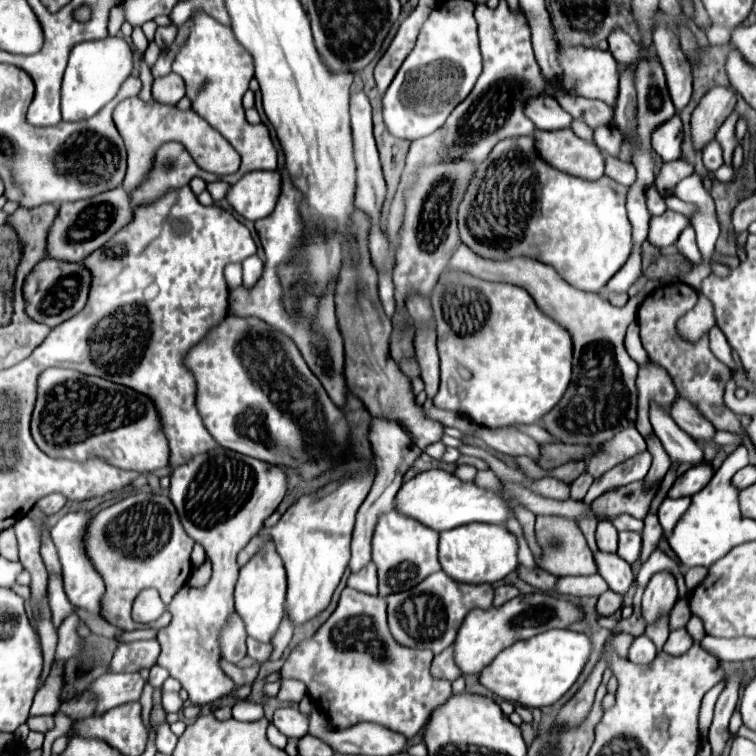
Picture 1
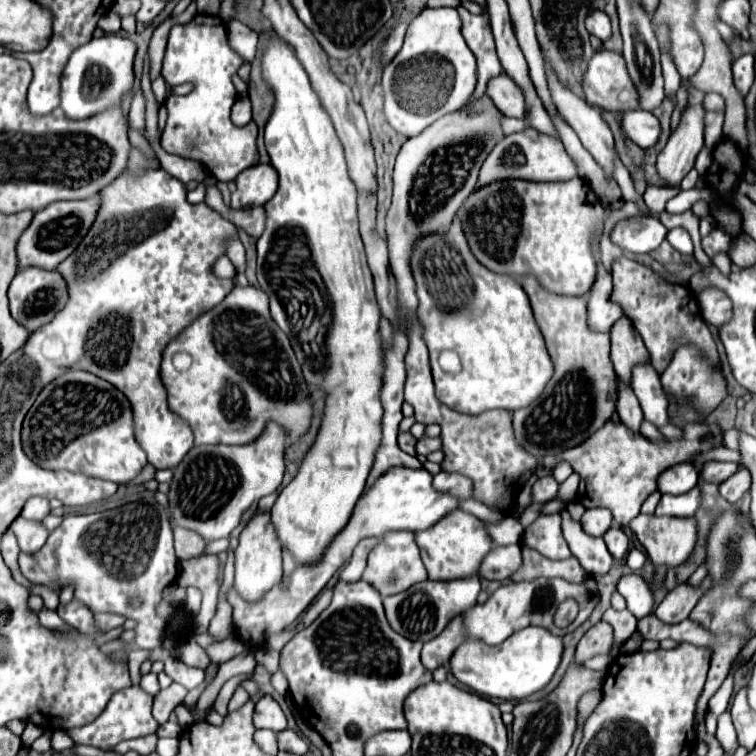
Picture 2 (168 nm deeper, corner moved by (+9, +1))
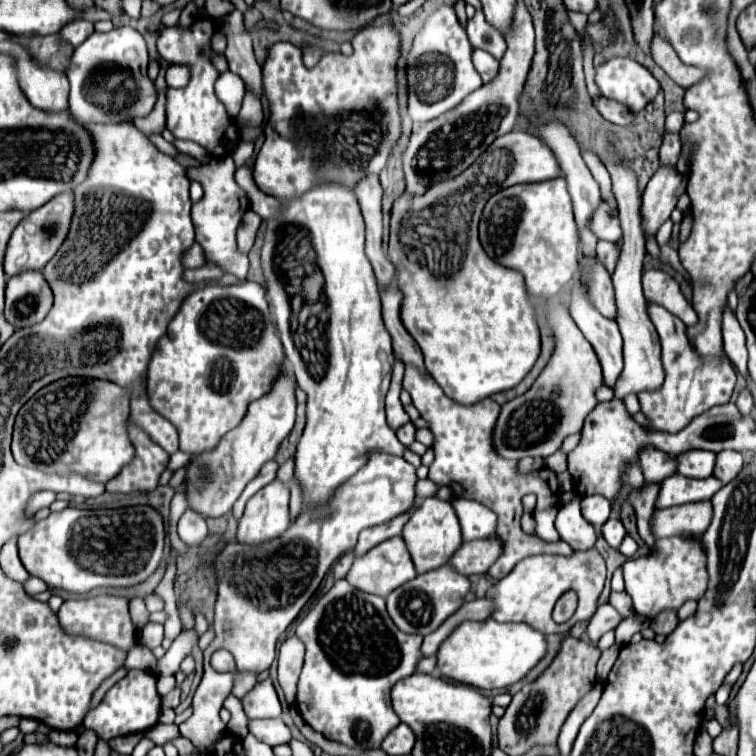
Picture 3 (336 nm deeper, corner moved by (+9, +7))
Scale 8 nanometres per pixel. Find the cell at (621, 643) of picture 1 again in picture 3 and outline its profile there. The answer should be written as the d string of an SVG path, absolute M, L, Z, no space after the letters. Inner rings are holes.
M609 603L607 605L599 605L597 611L595 611L595 615L589 619L589 625L587 625L585 633L587 633L589 641L593 645L597 645L597 641L601 639L601 635L605 631L615 629L619 623L621 623L621 617L619 617L619 613Z

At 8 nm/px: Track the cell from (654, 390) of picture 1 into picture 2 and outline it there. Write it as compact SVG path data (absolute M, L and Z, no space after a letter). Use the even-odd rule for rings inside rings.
M621 317L611 327L611 361L615 365L615 373L629 383L629 373L635 363L647 363L649 351L643 345L643 339L635 331L629 317Z

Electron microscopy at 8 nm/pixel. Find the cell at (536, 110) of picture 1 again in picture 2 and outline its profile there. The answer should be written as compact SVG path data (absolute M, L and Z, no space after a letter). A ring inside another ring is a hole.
M505 73L489 79L489 83L487 83L487 95L493 99L493 103L497 105L497 109L505 117L525 119L523 95L521 95L519 87Z

